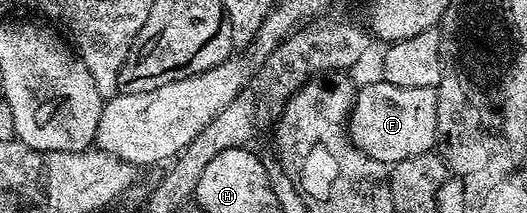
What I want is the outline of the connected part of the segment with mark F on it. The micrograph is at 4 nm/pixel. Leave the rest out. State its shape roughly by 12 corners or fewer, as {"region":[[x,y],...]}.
{"region":[[358,86],[351,142],[390,167],[430,153],[439,94]]}

